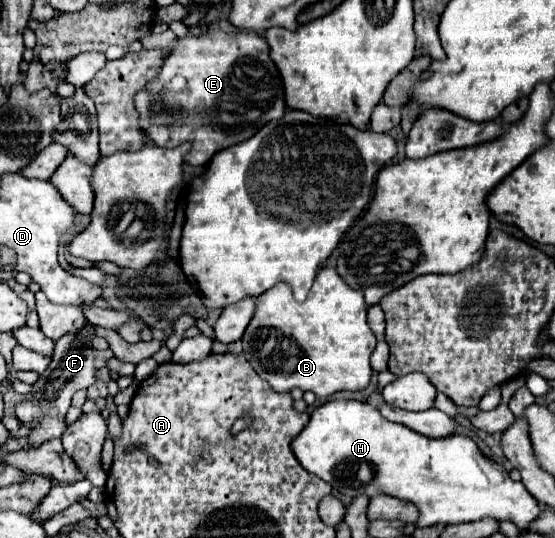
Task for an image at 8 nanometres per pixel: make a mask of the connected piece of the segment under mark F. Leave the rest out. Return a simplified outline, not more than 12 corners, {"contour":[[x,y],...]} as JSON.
{"contour":[[85,332],[55,342],[49,368],[17,404],[37,422],[31,446],[61,438],[77,390],[95,384],[95,350]]}

